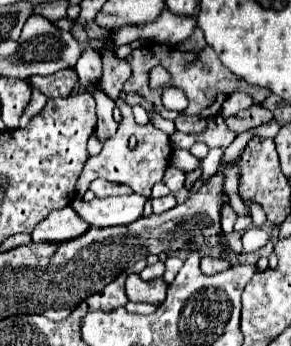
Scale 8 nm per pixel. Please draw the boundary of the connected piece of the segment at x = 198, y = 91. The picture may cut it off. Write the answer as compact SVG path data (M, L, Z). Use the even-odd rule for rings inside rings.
M151 43L151 45L143 45L143 47L135 49L135 51L127 57L127 61L129 61L131 67L133 67L133 75L131 75L129 81L125 83L123 91L125 91L125 93L135 91L135 93L139 93L143 99L155 103L159 115L165 117L165 119L171 119L171 121L177 119L179 113L165 109L163 103L161 103L161 93L159 93L159 91L153 93L153 91L149 89L149 85L147 85L147 73L149 73L149 69L151 69L153 65L163 65L163 67L171 73L173 85L179 87L179 89L187 95L189 107L183 111L185 115L201 115L201 117L207 117L207 119L213 117L213 115L219 115L223 103L227 101L227 97L229 97L233 91L245 91L245 93L249 93L249 95L253 97L253 103L263 103L263 101L271 95L269 89L253 87L253 85L245 83L243 79L235 77L229 69L225 69L225 67L221 65L219 57L217 57L215 51L209 49L209 47L205 47L203 51L185 53L185 51L179 51L177 47L171 47L171 45L161 45L161 43L159 43L159 45L153 45L153 43Z

